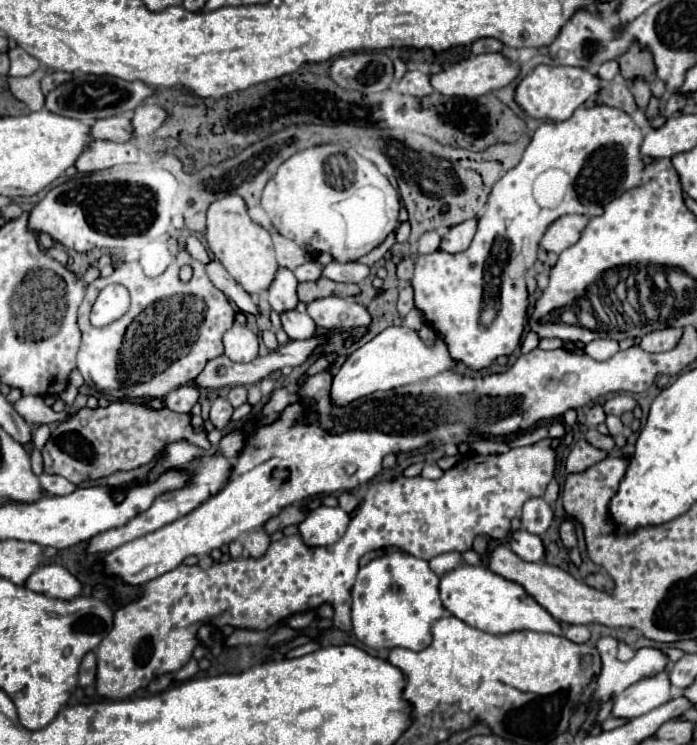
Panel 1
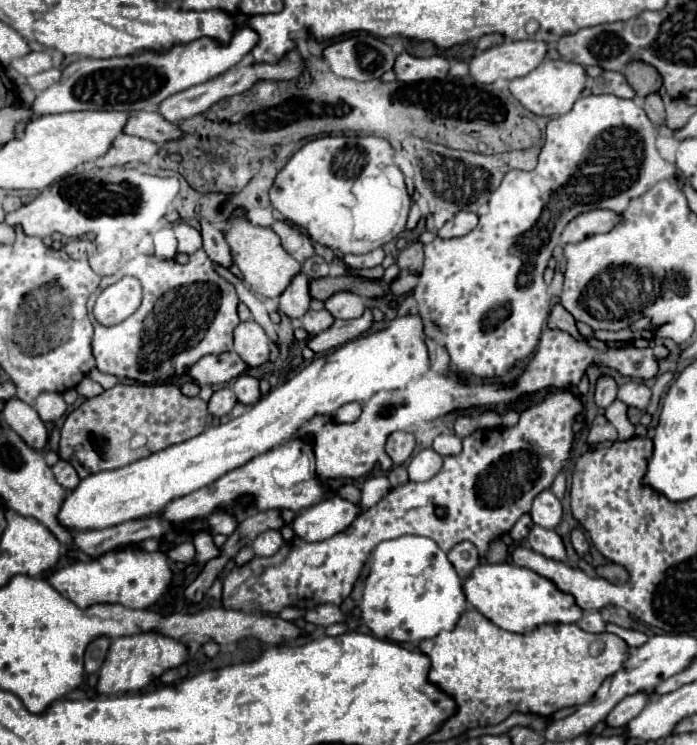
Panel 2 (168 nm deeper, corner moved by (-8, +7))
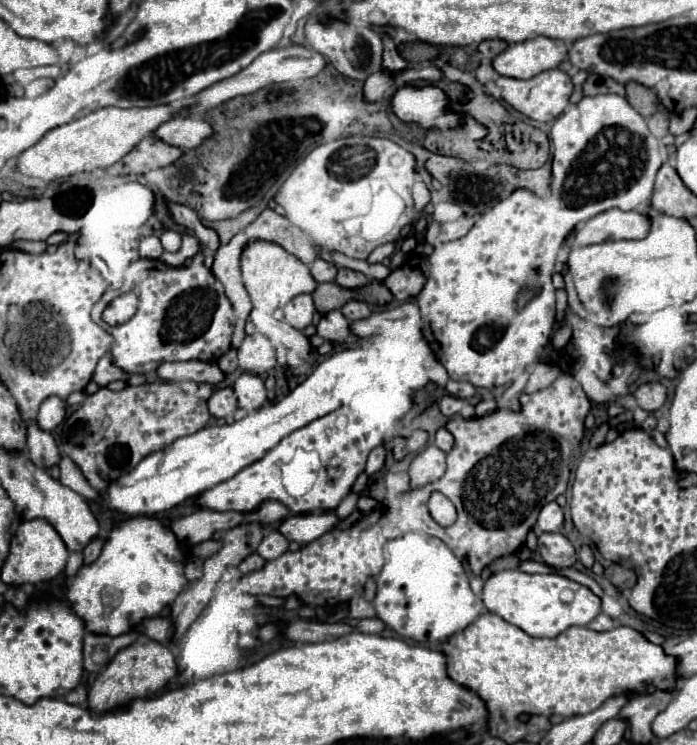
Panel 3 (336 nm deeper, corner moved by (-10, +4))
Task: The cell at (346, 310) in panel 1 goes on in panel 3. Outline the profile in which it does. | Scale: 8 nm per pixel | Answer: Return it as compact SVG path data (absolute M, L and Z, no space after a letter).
M348 301L340 311L342 311L342 315L344 315L348 321L366 319L366 317L372 313L370 307L368 307L366 303L362 303L362 301Z

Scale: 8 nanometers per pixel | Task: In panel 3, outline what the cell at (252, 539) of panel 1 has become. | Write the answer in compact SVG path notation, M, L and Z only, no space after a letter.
M270 531L270 533L260 541L260 545L258 545L258 555L260 555L262 559L270 561L270 559L280 557L280 555L288 549L288 545L290 545L290 543L288 543L286 537L282 537L282 533Z

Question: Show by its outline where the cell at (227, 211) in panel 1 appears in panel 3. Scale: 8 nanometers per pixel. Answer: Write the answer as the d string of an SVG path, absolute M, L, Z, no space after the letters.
M250 241L242 251L240 271L244 287L250 293L250 299L256 309L272 311L286 305L292 297L300 293L312 293L316 289L316 281L310 277L310 269L286 249L270 241Z

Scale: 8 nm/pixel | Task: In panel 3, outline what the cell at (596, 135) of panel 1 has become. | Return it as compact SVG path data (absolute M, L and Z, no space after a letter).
M594 95L594 97L584 97L580 103L570 105L552 125L552 145L554 145L554 155L552 155L552 183L550 183L550 193L546 197L538 197L530 189L516 189L512 191L506 199L498 201L490 211L482 213L480 219L474 223L474 227L468 231L468 235L442 243L434 249L434 253L428 257L430 263L430 273L424 289L420 291L416 305L420 307L422 321L428 321L428 327L434 335L436 341L436 357L440 363L446 367L450 379L454 381L470 381L474 387L500 387L516 379L524 367L532 365L538 361L542 355L544 347L550 343L550 335L556 323L556 299L554 299L554 287L552 287L552 271L554 271L554 261L560 245L566 241L566 237L574 231L574 227L582 221L588 221L590 217L608 211L608 209L622 209L622 211L634 211L640 205L646 205L652 197L654 189L654 179L658 169L662 167L662 157L660 157L660 141L650 133L646 119L626 101L626 97L620 95Z

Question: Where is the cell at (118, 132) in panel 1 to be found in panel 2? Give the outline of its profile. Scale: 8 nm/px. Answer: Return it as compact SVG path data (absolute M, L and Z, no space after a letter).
M148 112L132 114L124 132L132 134L132 136L138 136L138 138L152 140L160 146L182 136L182 130L180 130L178 124L168 122L164 116L160 116L156 112L154 114L148 114Z

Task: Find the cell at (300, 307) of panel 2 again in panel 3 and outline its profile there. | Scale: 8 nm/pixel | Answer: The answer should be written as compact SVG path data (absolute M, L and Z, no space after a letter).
M302 293L296 295L292 301L286 303L284 307L284 315L286 321L296 327L296 329L304 329L312 323L312 315L314 315L314 303L312 303L312 295Z

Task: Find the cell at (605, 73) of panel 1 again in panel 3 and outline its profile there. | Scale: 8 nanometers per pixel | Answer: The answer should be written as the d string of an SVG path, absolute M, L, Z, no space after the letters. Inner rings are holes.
M580 71L575 76L572 77L572 82L575 87L575 92L573 92L573 95L570 97L571 103L577 103L583 97L581 87L585 82L585 80L587 79L587 77L588 77L588 73L586 71ZM574 95L576 95L577 99L574 99L575 98Z

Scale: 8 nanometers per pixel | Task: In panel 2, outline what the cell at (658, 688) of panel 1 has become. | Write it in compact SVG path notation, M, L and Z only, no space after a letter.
M638 692L638 694L632 694L628 698L624 698L608 716L606 716L606 724L610 728L624 728L632 718L636 718L642 708L646 706L648 702L648 692Z

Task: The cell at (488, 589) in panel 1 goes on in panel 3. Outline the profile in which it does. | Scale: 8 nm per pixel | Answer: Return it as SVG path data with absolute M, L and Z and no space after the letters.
M520 569L492 573L484 581L482 601L490 613L520 627L530 637L556 637L572 625L584 627L602 609L600 599L584 585L560 575L530 575Z

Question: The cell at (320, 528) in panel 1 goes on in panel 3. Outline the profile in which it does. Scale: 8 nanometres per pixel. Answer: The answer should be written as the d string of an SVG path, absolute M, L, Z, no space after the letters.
M334 511L326 513L308 513L308 515L292 515L284 519L278 527L278 531L288 539L296 543L312 543L330 529L334 529L340 523L340 517Z

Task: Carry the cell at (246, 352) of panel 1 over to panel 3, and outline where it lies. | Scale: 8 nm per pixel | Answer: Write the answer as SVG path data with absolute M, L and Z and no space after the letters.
M256 333L256 335L246 335L238 349L238 365L242 371L264 375L276 365L276 353L268 337Z

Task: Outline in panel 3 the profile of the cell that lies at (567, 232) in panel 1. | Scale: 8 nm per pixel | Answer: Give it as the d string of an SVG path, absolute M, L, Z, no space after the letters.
M608 209L576 229L576 245L592 245L608 239L642 239L648 233L650 219L638 211Z

